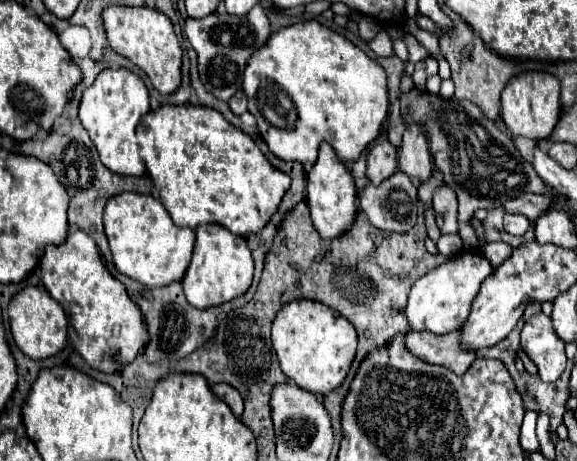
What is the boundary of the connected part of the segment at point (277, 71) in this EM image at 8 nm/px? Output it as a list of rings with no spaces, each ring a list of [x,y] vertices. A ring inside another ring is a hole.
[[[318,21],[294,23],[272,33],[266,45],[246,61],[242,89],[262,139],[276,157],[286,161],[312,165],[322,141],[334,147],[340,161],[356,161],[388,127],[384,69],[344,35],[330,31]],[[278,91],[284,91],[296,107],[298,119],[292,127],[282,129],[268,121],[270,113],[278,107]],[[320,95],[324,95],[324,99]]]

